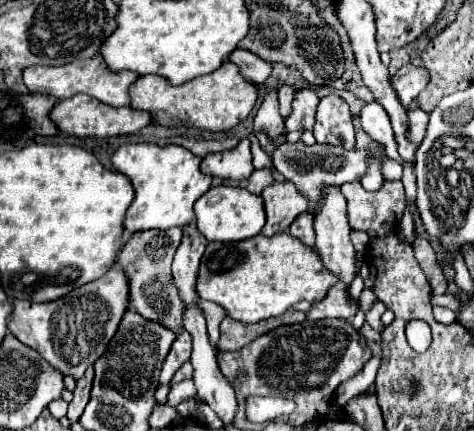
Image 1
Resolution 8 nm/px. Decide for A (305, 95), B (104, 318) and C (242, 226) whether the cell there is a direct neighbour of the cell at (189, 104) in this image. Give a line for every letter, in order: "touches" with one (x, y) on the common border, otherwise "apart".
A: apart
B: apart
C: apart

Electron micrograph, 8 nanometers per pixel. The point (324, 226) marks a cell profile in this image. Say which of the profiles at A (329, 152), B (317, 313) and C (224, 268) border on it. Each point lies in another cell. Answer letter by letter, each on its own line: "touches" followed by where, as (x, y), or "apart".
A: touches (322, 196)
B: touches (343, 283)
C: touches (323, 264)

